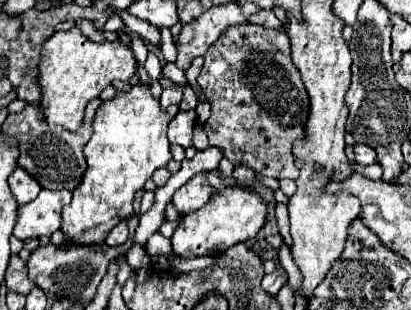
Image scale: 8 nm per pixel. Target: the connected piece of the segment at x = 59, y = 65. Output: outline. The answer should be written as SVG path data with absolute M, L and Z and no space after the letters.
M77 27L53 33L41 45L41 61L37 67L37 85L41 89L39 109L47 125L61 125L67 131L77 131L83 125L85 105L99 97L113 81L129 83L135 75L135 55L121 41L89 41Z

